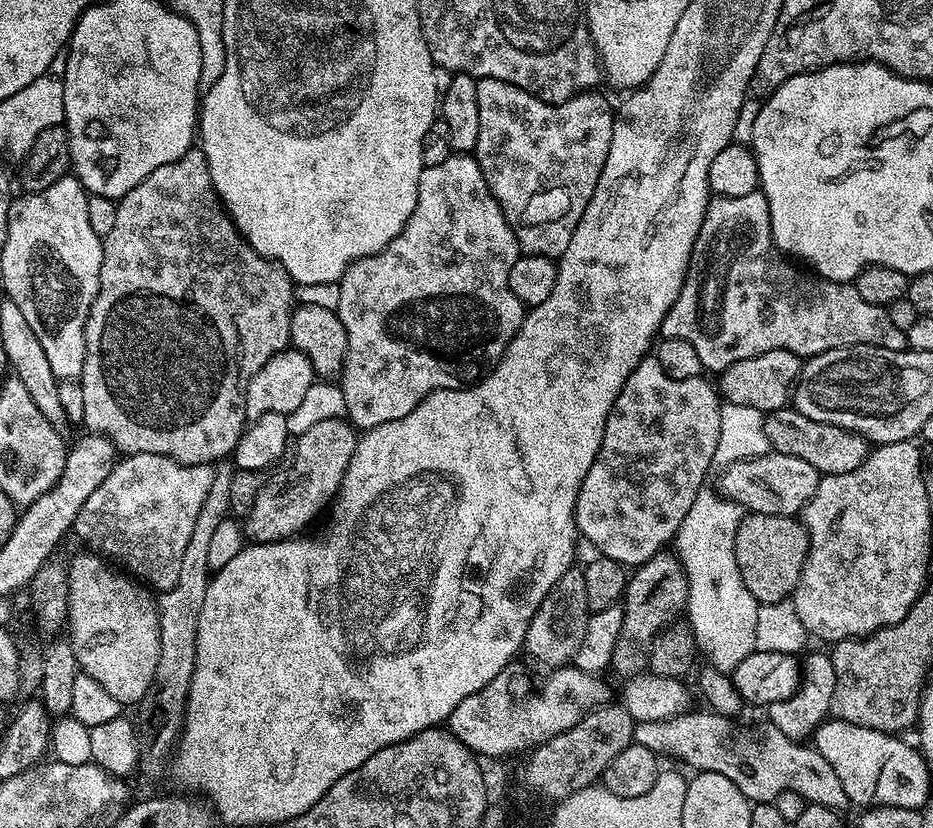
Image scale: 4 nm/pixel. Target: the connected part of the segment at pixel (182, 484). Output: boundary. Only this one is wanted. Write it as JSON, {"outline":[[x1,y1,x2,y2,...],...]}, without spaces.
{"outline":[[141,452,125,455,114,470,110,470,110,478,106,478,106,482,86,498,82,510,78,510,74,536,85,540,89,549,103,554,149,589,160,594,168,592,174,582,178,582,182,553,190,546,190,534,194,534,194,522,198,522,198,512,202,510,202,502,206,502,206,494,210,494,213,475,213,469,206,464,183,464,169,456]]}

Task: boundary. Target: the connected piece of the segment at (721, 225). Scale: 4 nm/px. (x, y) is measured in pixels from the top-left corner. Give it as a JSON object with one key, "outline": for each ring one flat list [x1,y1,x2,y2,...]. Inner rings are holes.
{"outline":[[763,192,742,194,742,198,716,196,709,199,692,257,688,260,684,285,660,323,659,335,690,342,690,346,698,350,704,369,713,374,725,372,734,362,766,354,775,348,785,348,801,358,851,344,869,344,899,352,908,348,907,332,898,330,898,326,890,322,887,308,866,302,851,283,836,284,812,274,800,276,791,263,795,264,772,242,770,210]]}

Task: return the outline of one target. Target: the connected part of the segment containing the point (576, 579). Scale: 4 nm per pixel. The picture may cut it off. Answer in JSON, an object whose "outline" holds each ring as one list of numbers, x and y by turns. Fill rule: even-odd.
{"outline":[[569,570,562,574,562,578,558,578,556,585,550,590,550,594,546,594,534,618,528,623,523,651,528,652,529,658,534,663,541,664,544,670,571,665,582,646,589,615,583,571]]}

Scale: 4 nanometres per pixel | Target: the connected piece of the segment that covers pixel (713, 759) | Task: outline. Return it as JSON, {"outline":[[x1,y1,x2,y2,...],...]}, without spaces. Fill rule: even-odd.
{"outline":[[689,710,682,716,675,716,666,721,652,723,639,721,633,727,633,741,658,756,663,754,672,756,688,764,693,771,725,775,730,782,738,786,738,790,741,790,751,803,773,803,785,790,797,792,806,802,808,801,808,760,812,760,812,756,819,753,814,746,787,738,786,734,769,720,762,720,756,725,746,725,715,711,703,711]]}

